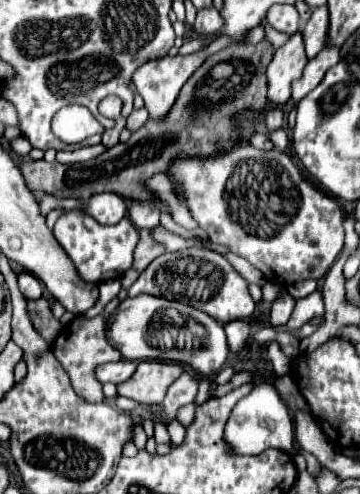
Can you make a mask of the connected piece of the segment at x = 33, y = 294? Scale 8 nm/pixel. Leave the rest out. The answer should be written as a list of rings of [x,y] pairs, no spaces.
[[[21,272],[21,274],[19,274],[19,290],[21,290],[21,294],[23,294],[27,300],[37,300],[37,298],[41,298],[41,294],[43,294],[41,282],[39,282],[33,274],[29,274],[29,272]]]

